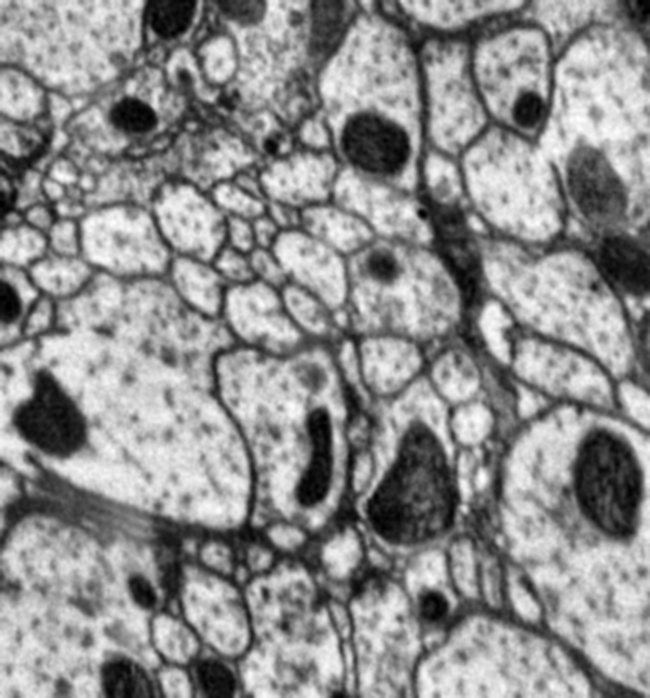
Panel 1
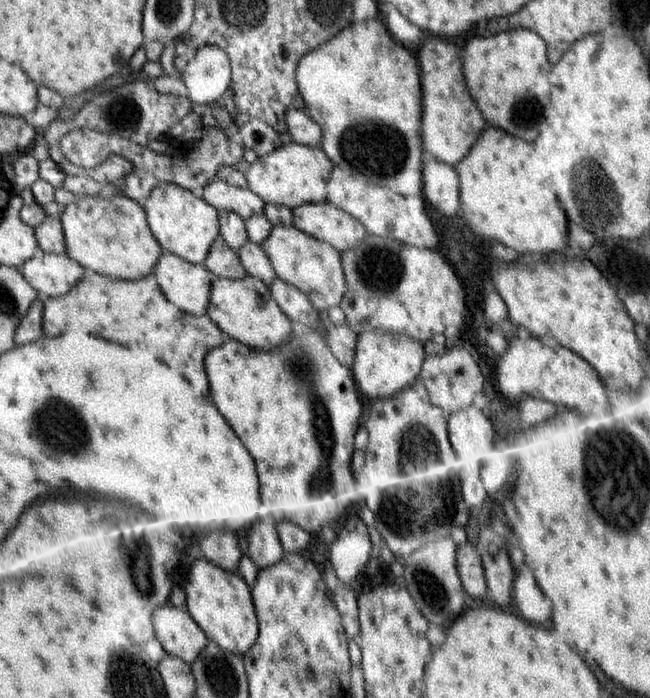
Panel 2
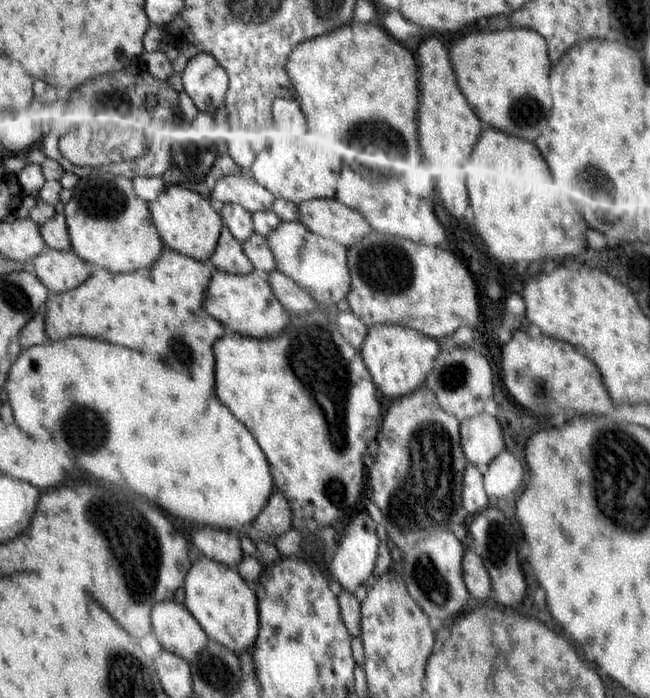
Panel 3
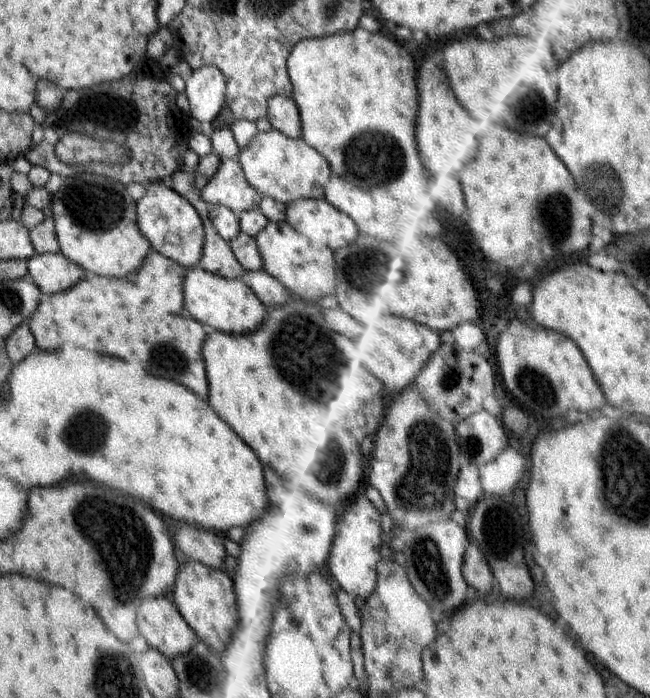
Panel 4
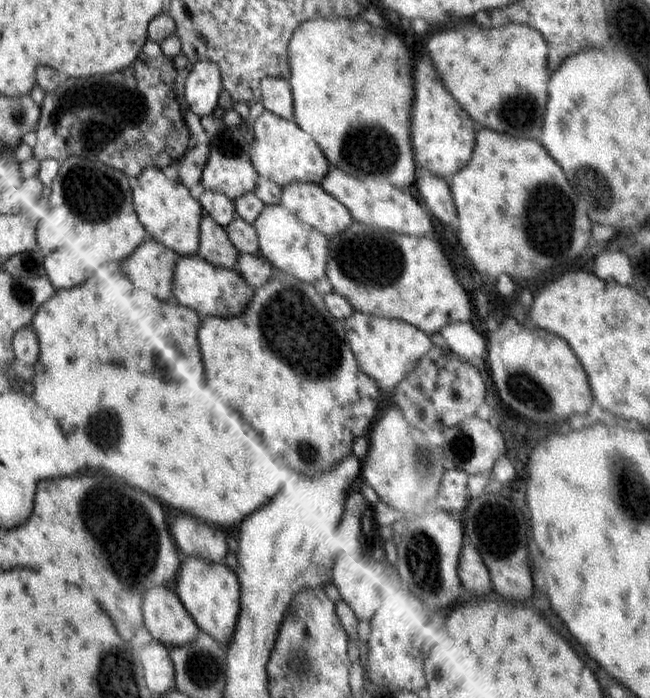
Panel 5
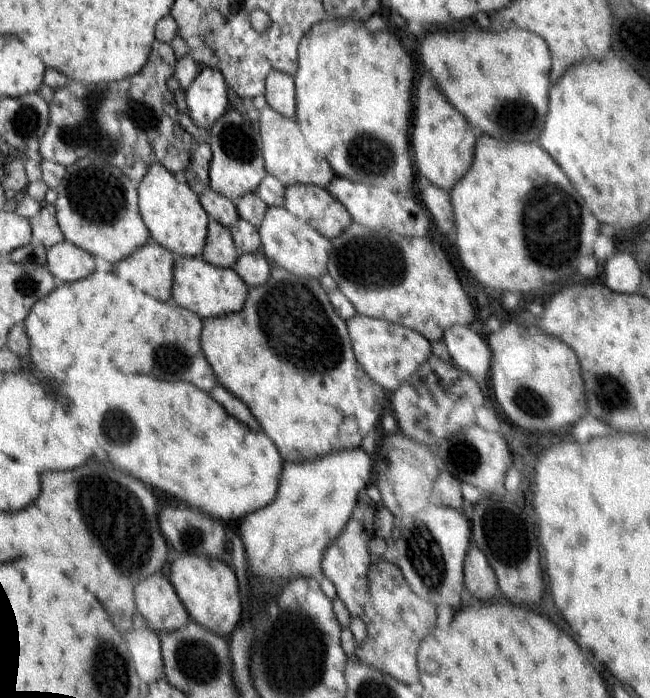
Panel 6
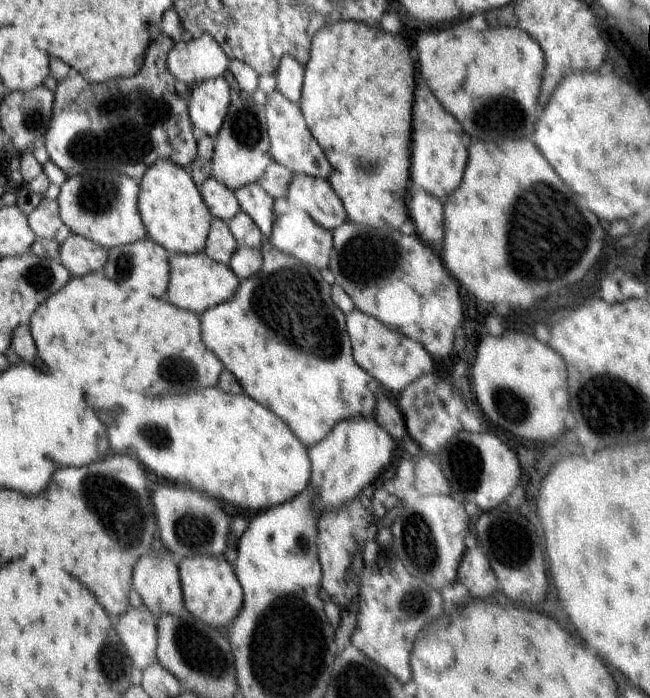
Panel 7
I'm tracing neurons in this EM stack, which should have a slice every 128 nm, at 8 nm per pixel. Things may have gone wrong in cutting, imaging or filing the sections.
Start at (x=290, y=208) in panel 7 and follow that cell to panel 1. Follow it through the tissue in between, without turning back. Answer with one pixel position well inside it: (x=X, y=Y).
(x=314, y=265)

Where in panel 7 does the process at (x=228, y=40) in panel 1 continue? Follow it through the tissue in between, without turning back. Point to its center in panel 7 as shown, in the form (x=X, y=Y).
(x=208, y=108)

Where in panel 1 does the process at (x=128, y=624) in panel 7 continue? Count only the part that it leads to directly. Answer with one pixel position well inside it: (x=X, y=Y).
(x=175, y=682)

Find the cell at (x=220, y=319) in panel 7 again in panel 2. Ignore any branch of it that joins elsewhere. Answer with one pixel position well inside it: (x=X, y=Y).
(x=303, y=445)

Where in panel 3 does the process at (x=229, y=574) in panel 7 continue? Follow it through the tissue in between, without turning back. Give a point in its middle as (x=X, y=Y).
(x=225, y=605)

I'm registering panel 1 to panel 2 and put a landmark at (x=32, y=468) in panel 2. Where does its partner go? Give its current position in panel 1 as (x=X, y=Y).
(x=36, y=467)

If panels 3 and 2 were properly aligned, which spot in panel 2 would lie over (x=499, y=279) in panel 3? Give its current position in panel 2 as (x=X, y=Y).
(x=490, y=280)

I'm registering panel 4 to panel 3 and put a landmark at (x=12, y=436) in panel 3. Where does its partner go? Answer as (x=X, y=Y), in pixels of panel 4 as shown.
(x=4, y=442)

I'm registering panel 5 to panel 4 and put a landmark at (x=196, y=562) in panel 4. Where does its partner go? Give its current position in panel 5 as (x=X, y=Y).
(x=203, y=560)

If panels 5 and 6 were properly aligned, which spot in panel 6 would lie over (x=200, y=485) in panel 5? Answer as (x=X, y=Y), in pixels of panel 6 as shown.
(x=196, y=481)

